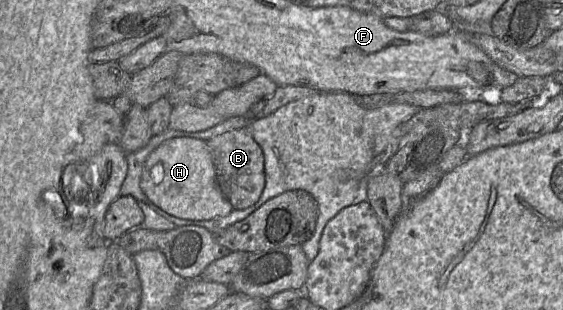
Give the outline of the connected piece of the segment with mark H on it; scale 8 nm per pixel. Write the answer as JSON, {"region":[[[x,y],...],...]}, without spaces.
{"region":[[[178,137],[159,145],[145,162],[140,187],[153,204],[181,219],[211,220],[233,210],[218,187],[211,151],[203,139]]]}

